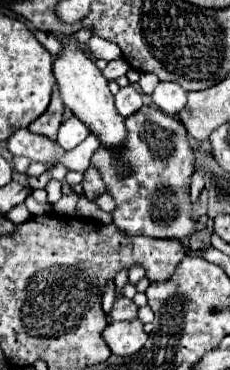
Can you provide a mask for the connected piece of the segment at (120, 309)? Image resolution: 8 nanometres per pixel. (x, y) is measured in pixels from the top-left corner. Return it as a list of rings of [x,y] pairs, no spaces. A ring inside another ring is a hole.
[[[121,296],[115,300],[113,304],[113,310],[109,314],[111,320],[135,320],[137,318],[137,306],[133,300]]]

